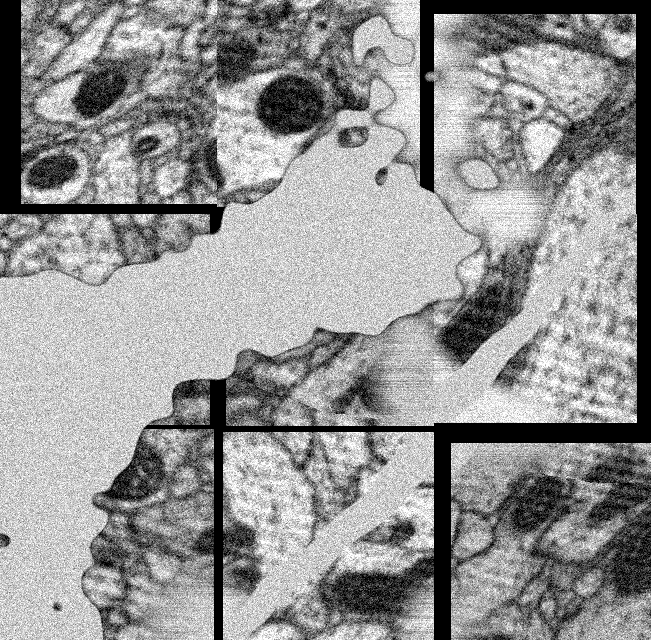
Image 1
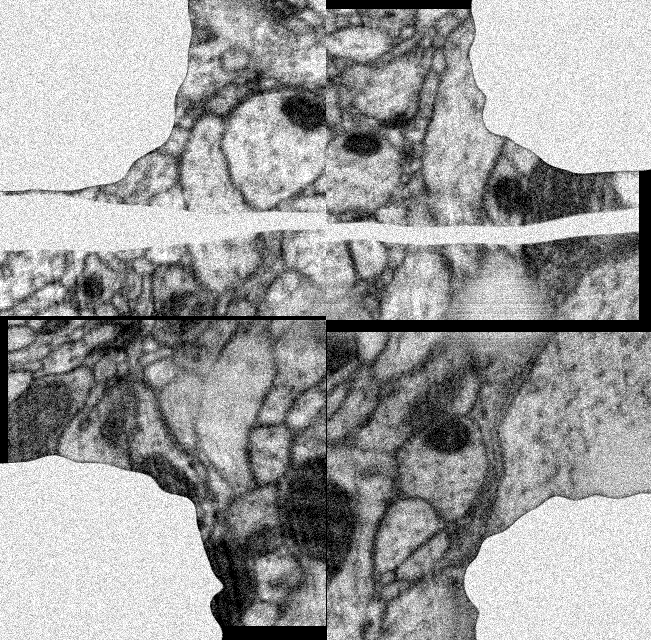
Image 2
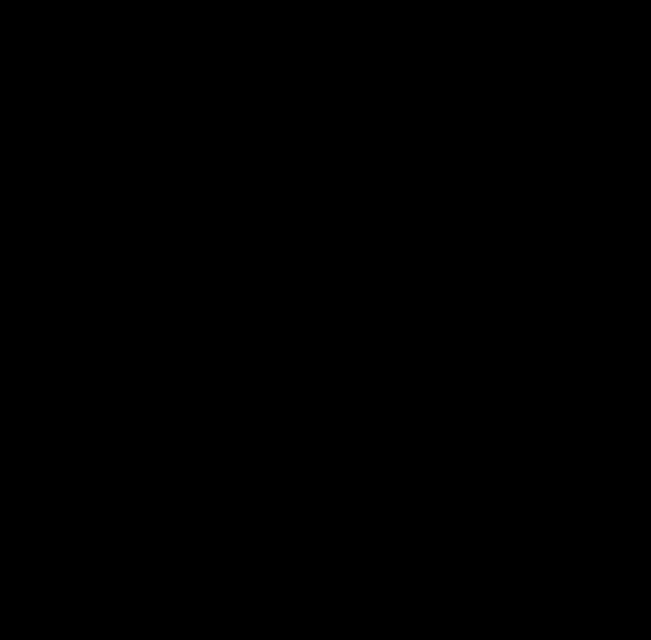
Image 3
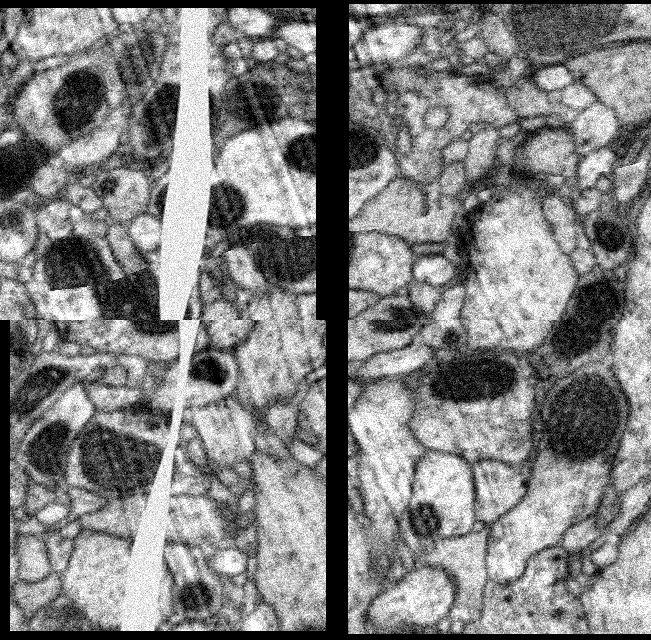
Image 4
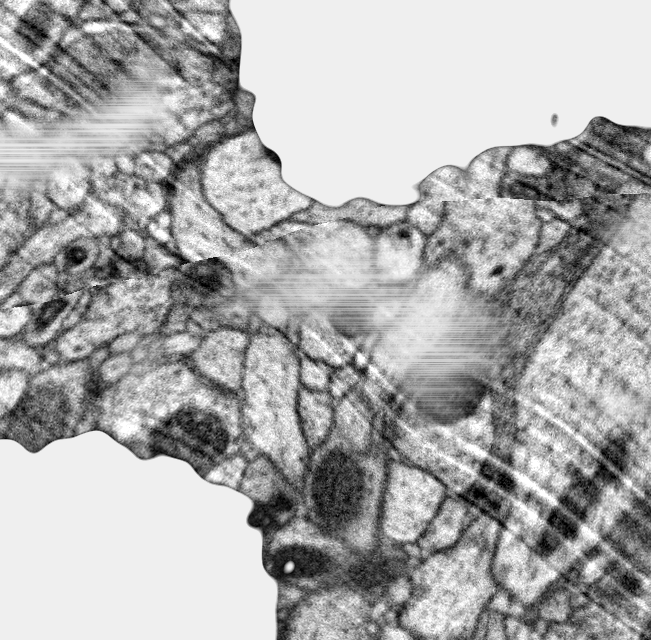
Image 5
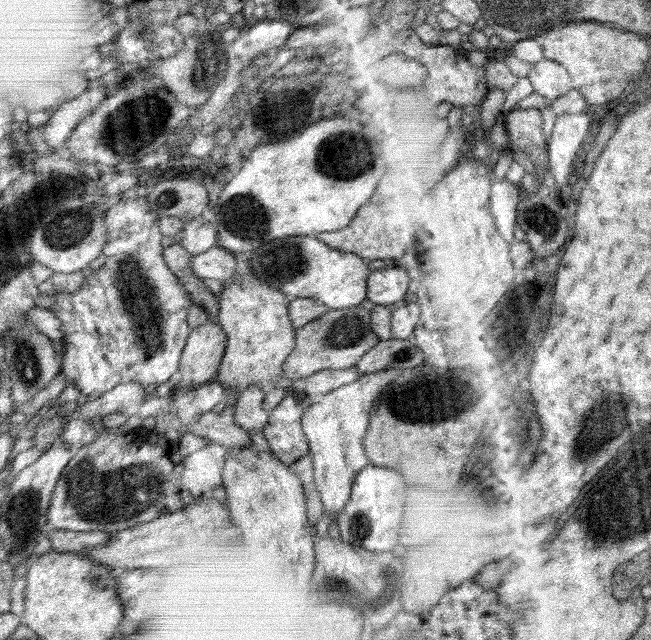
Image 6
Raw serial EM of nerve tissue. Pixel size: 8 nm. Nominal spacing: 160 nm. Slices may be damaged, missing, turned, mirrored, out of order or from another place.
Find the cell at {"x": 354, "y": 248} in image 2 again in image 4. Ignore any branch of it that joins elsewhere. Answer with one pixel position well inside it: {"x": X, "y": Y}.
{"x": 435, "y": 270}

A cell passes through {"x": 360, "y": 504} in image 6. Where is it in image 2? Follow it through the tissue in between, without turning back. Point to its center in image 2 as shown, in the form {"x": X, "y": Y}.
{"x": 408, "y": 524}

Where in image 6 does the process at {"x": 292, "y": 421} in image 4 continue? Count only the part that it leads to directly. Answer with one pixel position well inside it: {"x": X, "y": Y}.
{"x": 249, "y": 415}

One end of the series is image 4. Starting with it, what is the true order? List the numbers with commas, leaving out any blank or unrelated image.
4, 6, 1, 5, 2

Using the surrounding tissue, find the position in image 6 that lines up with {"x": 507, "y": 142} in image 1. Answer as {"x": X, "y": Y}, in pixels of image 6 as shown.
{"x": 538, "y": 128}

